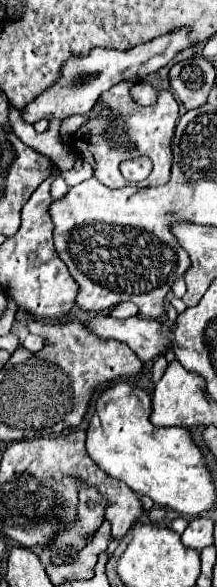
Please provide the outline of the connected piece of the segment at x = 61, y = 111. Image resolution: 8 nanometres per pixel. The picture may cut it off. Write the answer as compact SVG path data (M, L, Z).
M177 28L177 32L169 32L163 34L143 46L131 48L127 52L119 52L119 50L105 50L105 48L93 48L87 56L71 56L65 62L65 68L61 68L61 76L57 78L57 84L49 86L45 92L41 92L41 96L37 96L37 100L29 102L23 110L21 110L21 118L29 124L35 124L41 118L47 120L65 120L69 116L75 114L85 114L93 108L93 104L99 100L99 96L109 90L111 86L115 86L117 82L123 80L141 80L151 72L157 72L159 68L167 66L173 56L181 50L187 48L189 44L189 32L185 28Z

